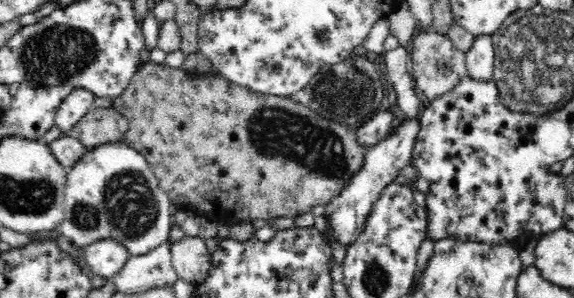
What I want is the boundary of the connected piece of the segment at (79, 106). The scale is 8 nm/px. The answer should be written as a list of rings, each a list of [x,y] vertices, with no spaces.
[[[82,88],[74,90],[72,95],[62,100],[62,104],[55,112],[54,126],[56,129],[60,130],[62,135],[69,135],[72,128],[91,110],[90,105],[94,99],[94,96]]]

